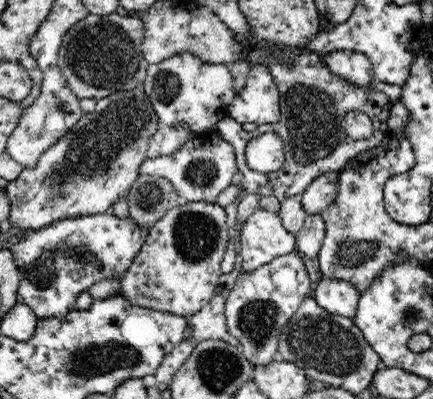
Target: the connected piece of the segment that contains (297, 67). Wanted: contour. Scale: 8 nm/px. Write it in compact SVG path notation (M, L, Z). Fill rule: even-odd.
M304 48L295 49L297 49L297 53L302 53L302 56L298 55L293 58L292 68L279 61L269 67L281 96L279 104L281 106L281 118L278 122L261 124L254 131L248 132L244 130L240 123L228 116L217 122L215 126L216 132L232 145L238 171L243 174L239 185L231 184L215 200L216 203L223 205L224 211L226 211L226 225L228 225L228 234L230 235L226 252L224 252L222 262L220 262L220 269L223 274L230 273L235 264L234 226L236 226L237 207L241 199L250 194L255 194L258 197L276 196L282 202L296 194L301 195L317 176L328 172L339 173L351 158L358 156L364 150L374 148L382 140L387 139L388 110L392 103L386 94L372 91L369 85L361 88L354 86L332 73L322 56L312 57ZM350 110L359 110L370 116L373 122L373 133L370 138L354 140L343 130L342 118ZM272 131L278 133L283 140L285 161L282 169L276 172L256 172L248 169L244 154L246 144L259 134Z

